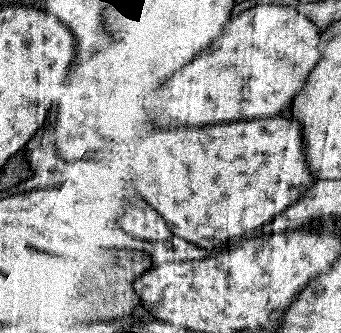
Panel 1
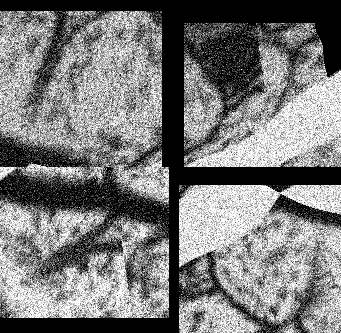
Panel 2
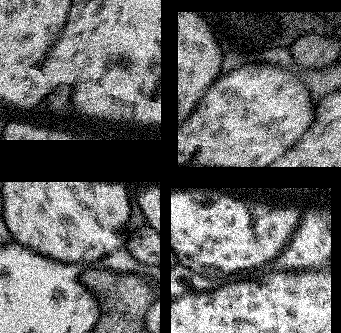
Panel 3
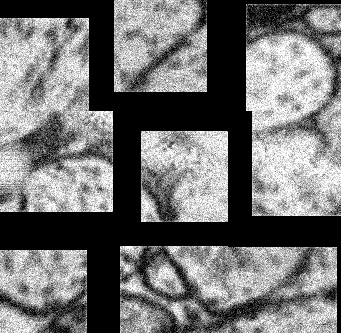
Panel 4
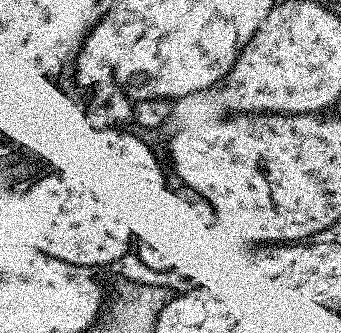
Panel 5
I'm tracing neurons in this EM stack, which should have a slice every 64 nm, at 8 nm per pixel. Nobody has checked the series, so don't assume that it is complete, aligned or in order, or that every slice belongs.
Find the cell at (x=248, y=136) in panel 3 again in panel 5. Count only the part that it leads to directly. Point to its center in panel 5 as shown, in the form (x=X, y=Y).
(x=302, y=55)

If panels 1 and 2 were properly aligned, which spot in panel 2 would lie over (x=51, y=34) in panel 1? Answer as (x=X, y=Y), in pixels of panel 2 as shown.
(x=30, y=18)

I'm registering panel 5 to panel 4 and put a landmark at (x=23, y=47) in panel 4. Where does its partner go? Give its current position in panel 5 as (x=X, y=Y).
(x=41, y=35)

